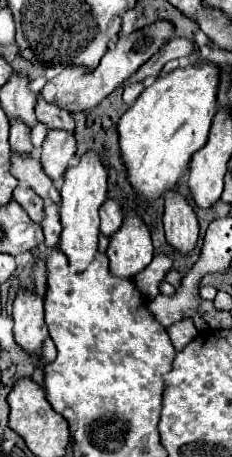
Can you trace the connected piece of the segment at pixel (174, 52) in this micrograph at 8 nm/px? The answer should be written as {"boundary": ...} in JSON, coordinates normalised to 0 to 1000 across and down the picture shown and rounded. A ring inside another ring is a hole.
{"boundary":[[[677,44],[677,48],[659,48],[659,53],[625,57],[625,61],[599,61],[591,70],[556,74],[547,83],[504,83],[496,96],[453,114],[453,123],[435,127],[435,136],[427,136],[427,144],[409,153],[375,153],[366,144],[297,144],[254,166],[203,175],[203,184],[177,197],[177,210],[203,223],[228,223],[237,232],[263,232],[263,236],[280,236],[297,245],[384,241],[384,236],[418,232],[444,214],[461,214],[539,175],[547,175],[539,184],[565,184],[565,179],[625,175],[634,166],[685,166],[685,158],[694,158],[694,149],[703,149],[711,136],[728,136],[746,127],[815,123],[815,118],[832,118],[849,109],[849,101],[841,101],[832,88],[815,88],[815,83],[746,83],[737,88],[746,74],[754,74],[754,57],[728,44]],[[694,101],[711,101],[711,105],[694,109]],[[677,109],[694,109],[694,114],[677,114]]]}

